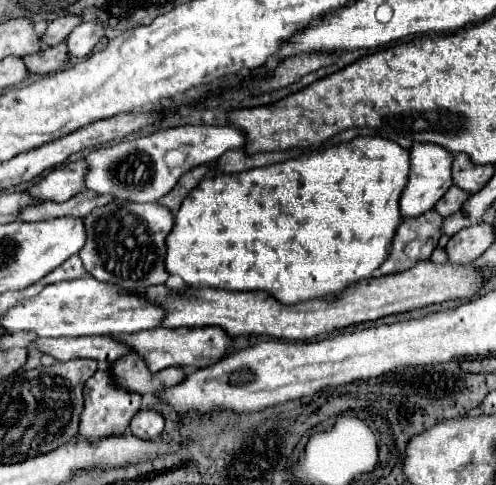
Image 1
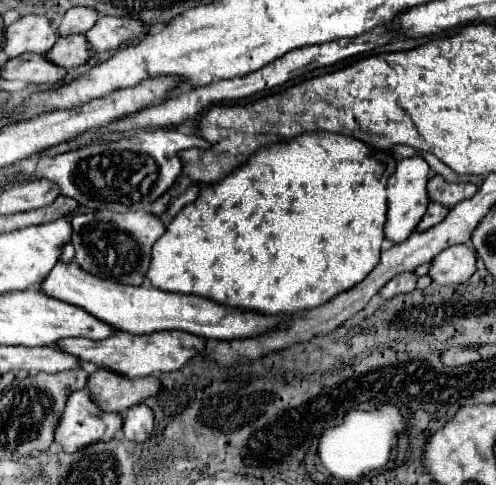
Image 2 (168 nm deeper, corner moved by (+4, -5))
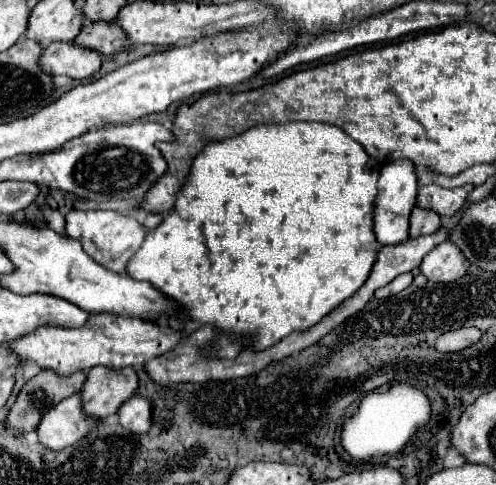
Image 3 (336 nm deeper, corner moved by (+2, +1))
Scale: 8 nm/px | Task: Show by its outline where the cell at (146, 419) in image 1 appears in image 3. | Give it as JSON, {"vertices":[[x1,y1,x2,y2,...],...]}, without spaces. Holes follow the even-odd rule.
{"vertices":[[140,395,130,397,120,405,118,419,132,433,146,433,150,429,150,401]]}

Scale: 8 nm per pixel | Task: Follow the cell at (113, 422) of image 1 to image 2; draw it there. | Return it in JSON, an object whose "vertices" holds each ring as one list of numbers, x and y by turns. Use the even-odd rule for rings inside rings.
{"vertices":[[74,391,66,403,62,423,56,431,56,441,66,453,74,453,90,443,110,441,122,431,122,415,102,411,92,399,90,391]]}

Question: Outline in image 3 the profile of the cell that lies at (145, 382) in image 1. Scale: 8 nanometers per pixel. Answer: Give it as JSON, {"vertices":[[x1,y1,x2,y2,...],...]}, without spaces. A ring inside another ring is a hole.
{"vertices":[[94,367,88,373,88,379,82,387,82,411,92,419,104,419,108,415,114,415,118,407,136,393,136,389,138,389,138,377,132,367,124,367,118,371,108,367]]}

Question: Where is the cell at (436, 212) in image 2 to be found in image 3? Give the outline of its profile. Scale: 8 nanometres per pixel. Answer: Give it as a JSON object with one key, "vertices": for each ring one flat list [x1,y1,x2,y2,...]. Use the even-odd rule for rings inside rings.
{"vertices":[[412,209,412,213,410,213,410,239,436,233,440,227,442,227,442,219,438,213,432,213,426,209]]}

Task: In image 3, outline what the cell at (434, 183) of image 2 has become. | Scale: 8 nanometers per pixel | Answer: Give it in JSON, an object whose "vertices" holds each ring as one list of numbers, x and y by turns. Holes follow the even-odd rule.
{"vertices":[[430,183,430,185,418,189,416,207,430,209,430,211,438,213,440,217,452,217,456,211,460,211,466,205,468,195,470,195,472,189,474,189,474,185,444,189,436,183]]}

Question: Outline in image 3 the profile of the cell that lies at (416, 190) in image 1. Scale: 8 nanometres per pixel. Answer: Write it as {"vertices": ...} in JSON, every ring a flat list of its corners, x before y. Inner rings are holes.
{"vertices":[[400,159,386,163,380,169,378,177,378,195,374,201,374,235,382,245,396,245,408,239,408,227,410,227,410,211,414,209,418,193,418,179,414,173,414,163]]}

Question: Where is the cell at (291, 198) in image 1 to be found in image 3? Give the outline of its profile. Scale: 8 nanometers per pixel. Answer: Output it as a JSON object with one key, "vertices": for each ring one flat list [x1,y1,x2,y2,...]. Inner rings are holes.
{"vertices":[[268,123,268,125,254,125,242,135,236,135,232,139,212,141,208,143,192,161,190,173,180,187,172,213,164,215,162,223,150,231,140,247,136,251,136,257,128,261,126,273,136,281,148,281,158,289,162,295,172,297,176,305,180,305,180,313,176,319,180,323,196,321,200,325,214,325,218,329,218,339,210,347,210,351,204,351,206,357,218,357,218,359,234,359,244,347,252,349,266,349,276,345,280,339,284,339,292,331,304,331,310,325,316,325,326,313,330,313,340,301,348,299,366,279,368,271,372,271,372,265,376,261,376,249,374,249,374,231,372,231,372,211,374,211,374,199,376,199,376,181,380,173,380,163,376,163,372,157,366,155,360,143,352,141,342,129,328,125,328,123],[230,335,240,337,252,337,252,343,244,343,242,339,230,339]]}

